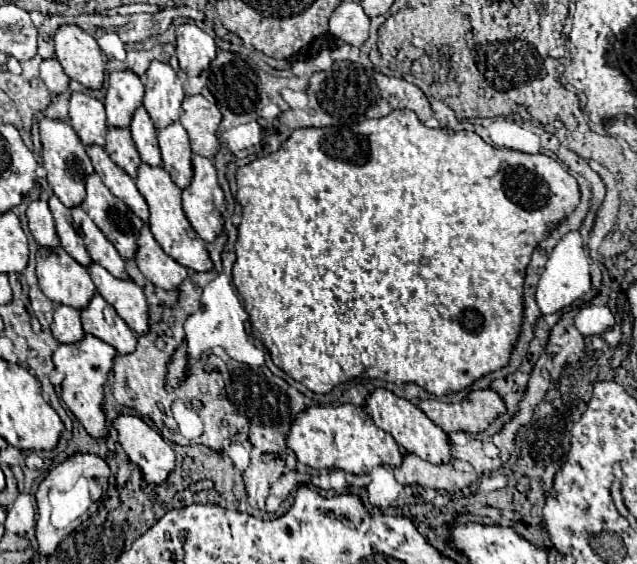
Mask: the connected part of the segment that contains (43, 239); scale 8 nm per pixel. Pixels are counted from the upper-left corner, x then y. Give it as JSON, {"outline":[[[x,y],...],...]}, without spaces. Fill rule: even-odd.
{"outline":[[[43,200],[31,202],[27,206],[27,220],[29,220],[29,230],[31,230],[37,244],[47,246],[47,248],[57,248],[59,246],[53,216],[51,216],[51,210],[49,210],[47,202],[43,202]]]}

